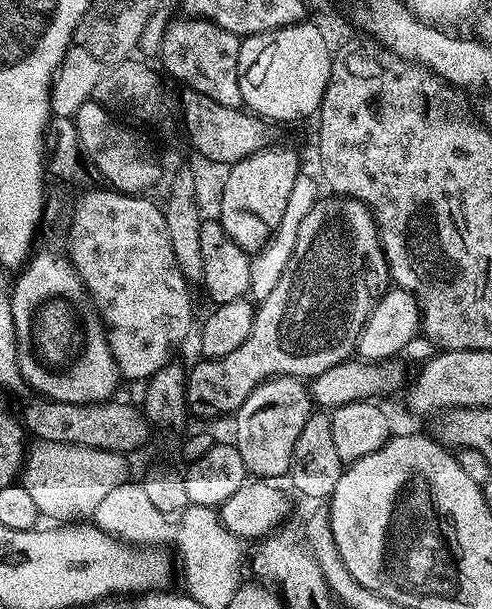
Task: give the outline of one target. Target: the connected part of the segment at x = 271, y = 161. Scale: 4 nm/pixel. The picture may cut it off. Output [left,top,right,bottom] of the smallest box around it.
[219,145,302,253]

